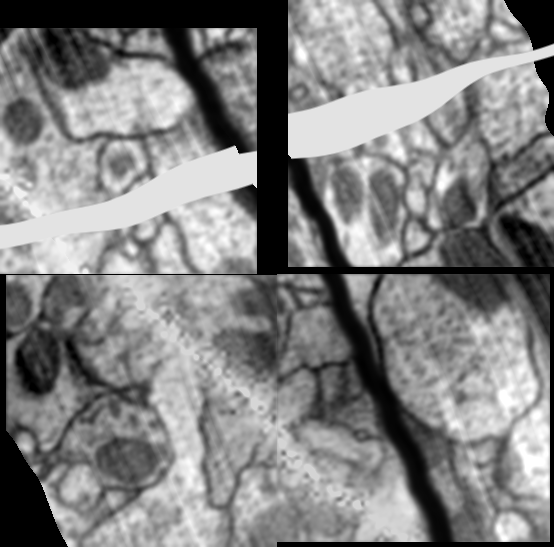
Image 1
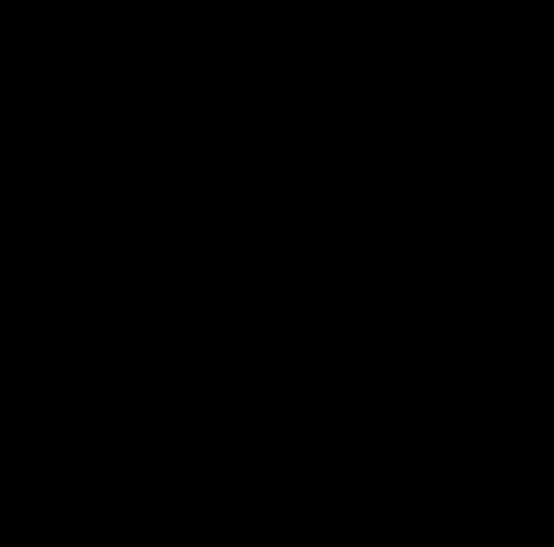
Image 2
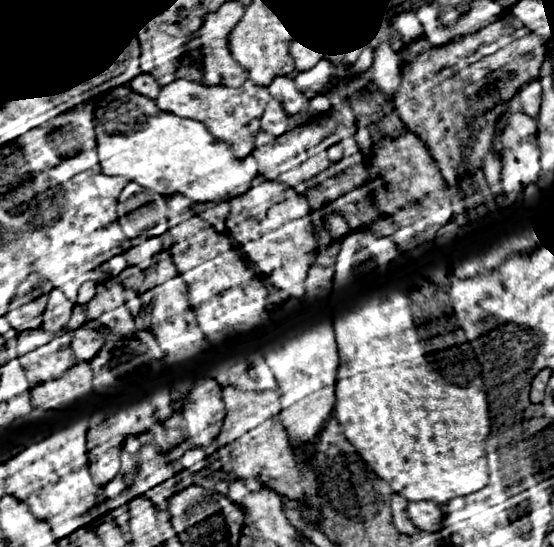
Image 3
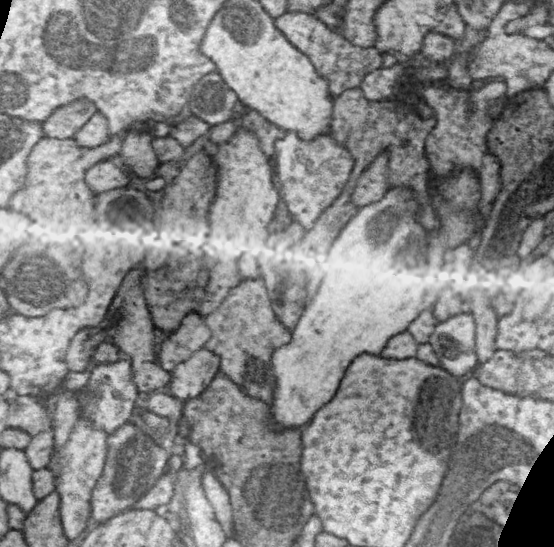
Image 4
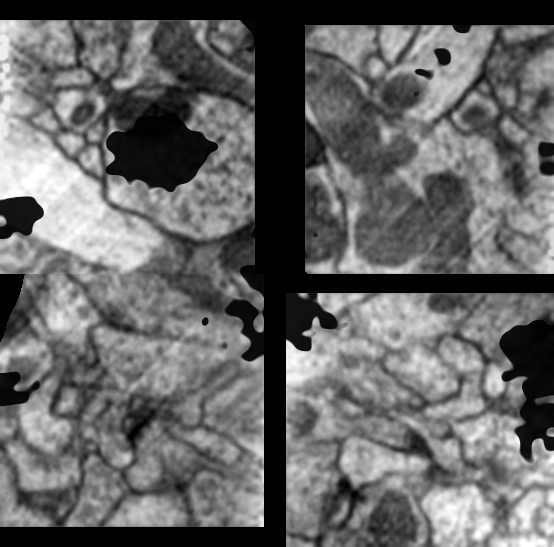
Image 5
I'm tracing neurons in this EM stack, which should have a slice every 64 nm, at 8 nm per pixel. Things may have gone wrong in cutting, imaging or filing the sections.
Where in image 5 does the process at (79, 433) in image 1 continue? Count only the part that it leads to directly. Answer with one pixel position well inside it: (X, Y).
(387, 515)

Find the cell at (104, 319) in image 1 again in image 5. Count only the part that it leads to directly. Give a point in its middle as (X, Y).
(519, 220)

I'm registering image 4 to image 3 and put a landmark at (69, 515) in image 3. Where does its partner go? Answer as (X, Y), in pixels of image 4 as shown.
(22, 383)

